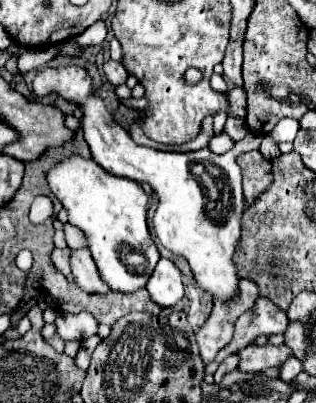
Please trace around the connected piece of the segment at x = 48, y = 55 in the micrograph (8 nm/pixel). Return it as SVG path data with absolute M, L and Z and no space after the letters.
M44 46L44 48L36 48L36 50L26 50L18 56L18 70L20 74L28 72L28 70L38 70L42 66L46 66L52 58L56 58L58 54L58 46Z

